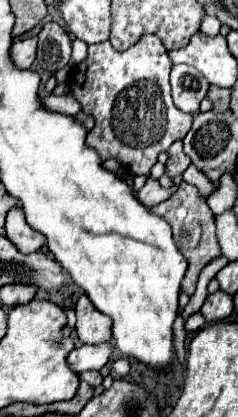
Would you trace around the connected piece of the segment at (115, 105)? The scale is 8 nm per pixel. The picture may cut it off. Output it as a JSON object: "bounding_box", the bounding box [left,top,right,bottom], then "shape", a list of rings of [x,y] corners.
{"bounding_box":[71,34,193,176],"shape":[[[145,34],[125,52],[117,52],[109,42],[89,46],[87,60],[71,72],[71,94],[77,96],[83,112],[95,118],[95,128],[87,134],[87,144],[97,148],[101,160],[117,158],[133,174],[147,176],[159,152],[165,152],[175,140],[185,138],[193,116],[181,112],[171,100],[171,66],[173,62],[163,42],[153,34]]]}

